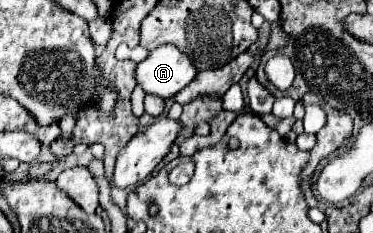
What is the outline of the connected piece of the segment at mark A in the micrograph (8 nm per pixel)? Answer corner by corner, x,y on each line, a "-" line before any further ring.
161,45
149,53
149,57
137,65
139,85
153,95
171,99
183,87
187,87
199,71
175,45

